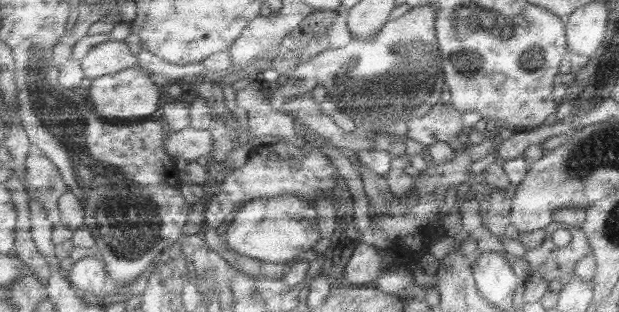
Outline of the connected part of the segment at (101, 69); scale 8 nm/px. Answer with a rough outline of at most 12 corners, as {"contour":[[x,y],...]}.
{"contour":[[108,40],[82,60],[86,80],[140,68],[126,42]]}

